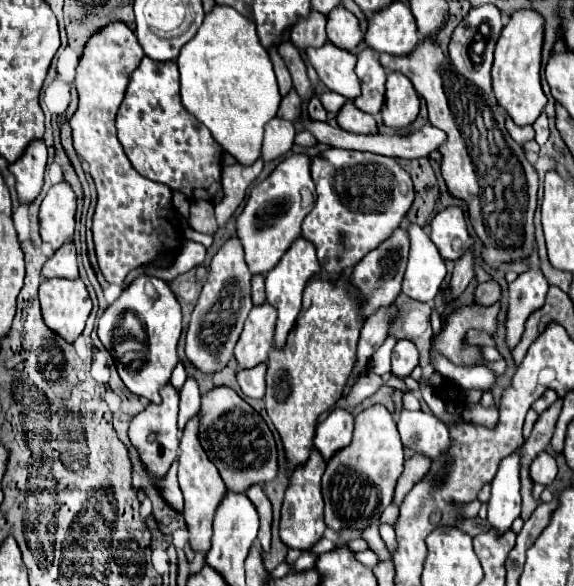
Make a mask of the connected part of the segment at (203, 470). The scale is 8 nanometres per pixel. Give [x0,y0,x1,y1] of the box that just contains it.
[179,416,227,556]

